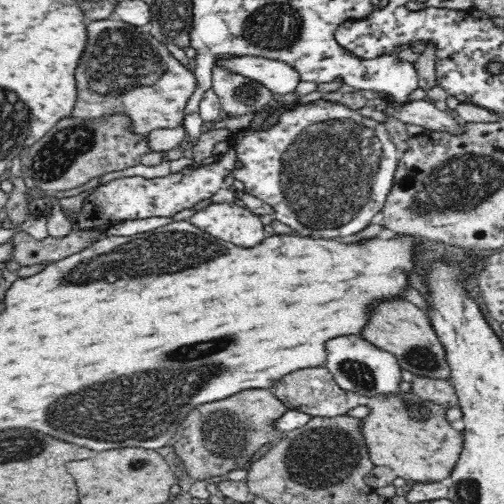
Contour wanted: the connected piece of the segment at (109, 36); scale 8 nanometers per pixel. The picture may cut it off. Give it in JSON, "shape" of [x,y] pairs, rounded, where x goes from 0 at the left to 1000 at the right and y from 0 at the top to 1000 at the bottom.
{"shape":[[[228,34],[171,48],[171,99],[151,131],[147,159],[155,187],[139,220],[139,234],[175,242],[244,226],[256,234],[256,262],[290,272],[302,258],[353,254],[361,248],[371,202],[391,173],[383,141],[361,133],[341,113],[329,89],[313,83],[296,63],[286,62],[284,54],[262,52]]]}

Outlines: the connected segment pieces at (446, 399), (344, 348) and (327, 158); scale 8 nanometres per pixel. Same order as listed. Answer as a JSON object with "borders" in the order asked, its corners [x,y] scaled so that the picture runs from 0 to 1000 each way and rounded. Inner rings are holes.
{"borders":[[[[821,748],[813,778],[875,806],[883,815],[907,813],[911,806],[909,784],[891,750]]],[[[683,663],[647,679],[643,724],[659,742],[661,752],[688,776],[706,776],[718,790],[742,788],[748,782],[790,782],[794,734],[790,712],[774,698],[734,681],[706,663]]],[[[639,194],[613,204],[583,200],[569,212],[552,210],[542,204],[538,212],[526,218],[504,222],[494,248],[470,262],[460,262],[450,274],[450,282],[454,290],[462,294],[468,306],[468,317],[476,321],[472,331],[460,335],[460,353],[464,353],[464,357],[476,357],[476,361],[484,365],[486,381],[536,407],[544,415],[548,437],[571,446],[579,456],[595,460],[599,468],[635,468],[635,472],[704,468],[750,435],[758,409],[766,405],[766,393],[770,393],[770,385],[774,385],[772,377],[778,369],[782,339],[786,337],[786,327],[794,312],[794,304],[786,300],[782,282],[774,278],[774,266],[766,260],[762,244],[718,232],[710,224],[710,218],[698,218],[677,200],[659,202]],[[544,222],[550,226],[548,244],[532,252],[528,238],[532,238]]]]}

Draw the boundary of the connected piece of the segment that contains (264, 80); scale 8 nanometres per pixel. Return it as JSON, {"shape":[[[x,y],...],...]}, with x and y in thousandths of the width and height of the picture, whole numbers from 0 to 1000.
{"shape":[[[484,109],[454,121],[427,123],[429,129],[444,129],[448,137],[510,159],[552,188],[587,181],[597,161],[587,135],[560,119]]]}

